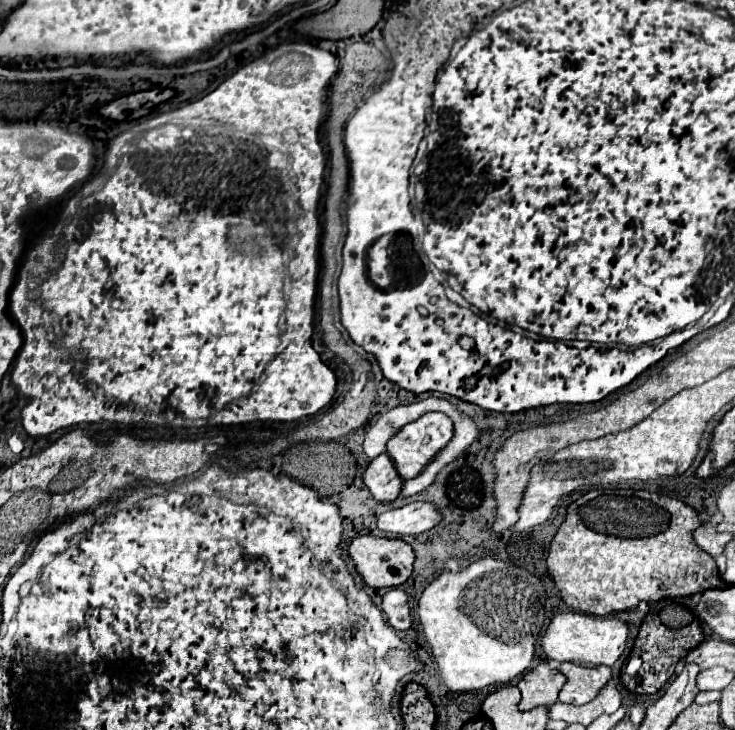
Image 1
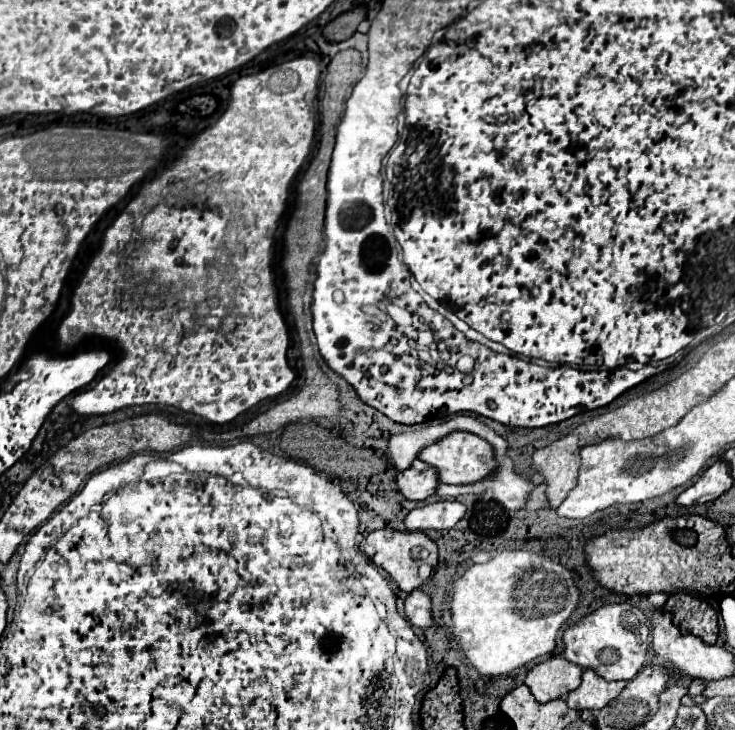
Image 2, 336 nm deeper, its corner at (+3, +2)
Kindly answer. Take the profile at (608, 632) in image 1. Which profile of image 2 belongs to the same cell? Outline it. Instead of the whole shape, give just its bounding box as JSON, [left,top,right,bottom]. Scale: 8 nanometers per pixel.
[563,603,647,681]

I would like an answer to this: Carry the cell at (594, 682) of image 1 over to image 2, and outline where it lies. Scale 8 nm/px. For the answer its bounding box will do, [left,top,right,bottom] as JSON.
[567,669,627,711]

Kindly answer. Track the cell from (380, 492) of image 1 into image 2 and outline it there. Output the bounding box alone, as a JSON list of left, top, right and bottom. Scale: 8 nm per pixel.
[395,459,437,501]

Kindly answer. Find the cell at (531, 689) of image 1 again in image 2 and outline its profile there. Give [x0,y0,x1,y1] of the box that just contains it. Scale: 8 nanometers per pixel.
[525,657,583,703]

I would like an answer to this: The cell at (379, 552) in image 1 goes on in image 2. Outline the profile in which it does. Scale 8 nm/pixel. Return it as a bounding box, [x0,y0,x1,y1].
[361,529,437,593]

